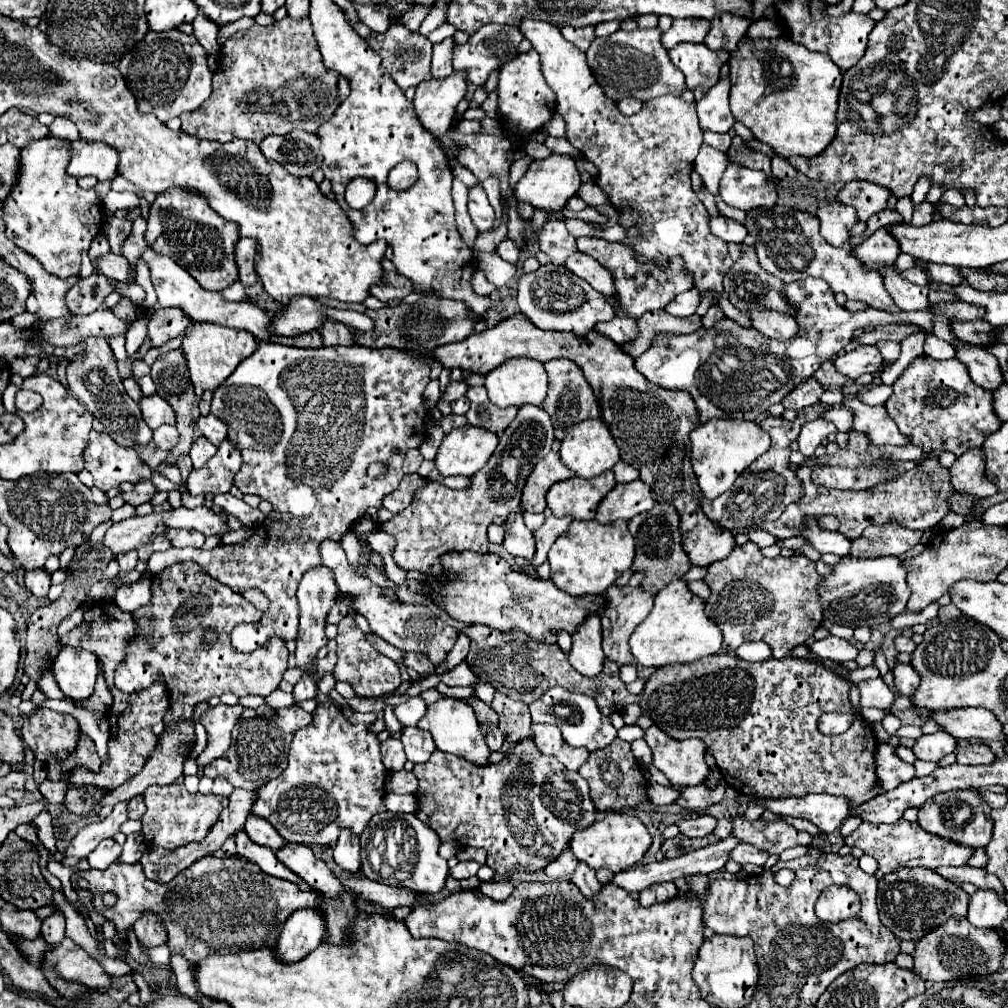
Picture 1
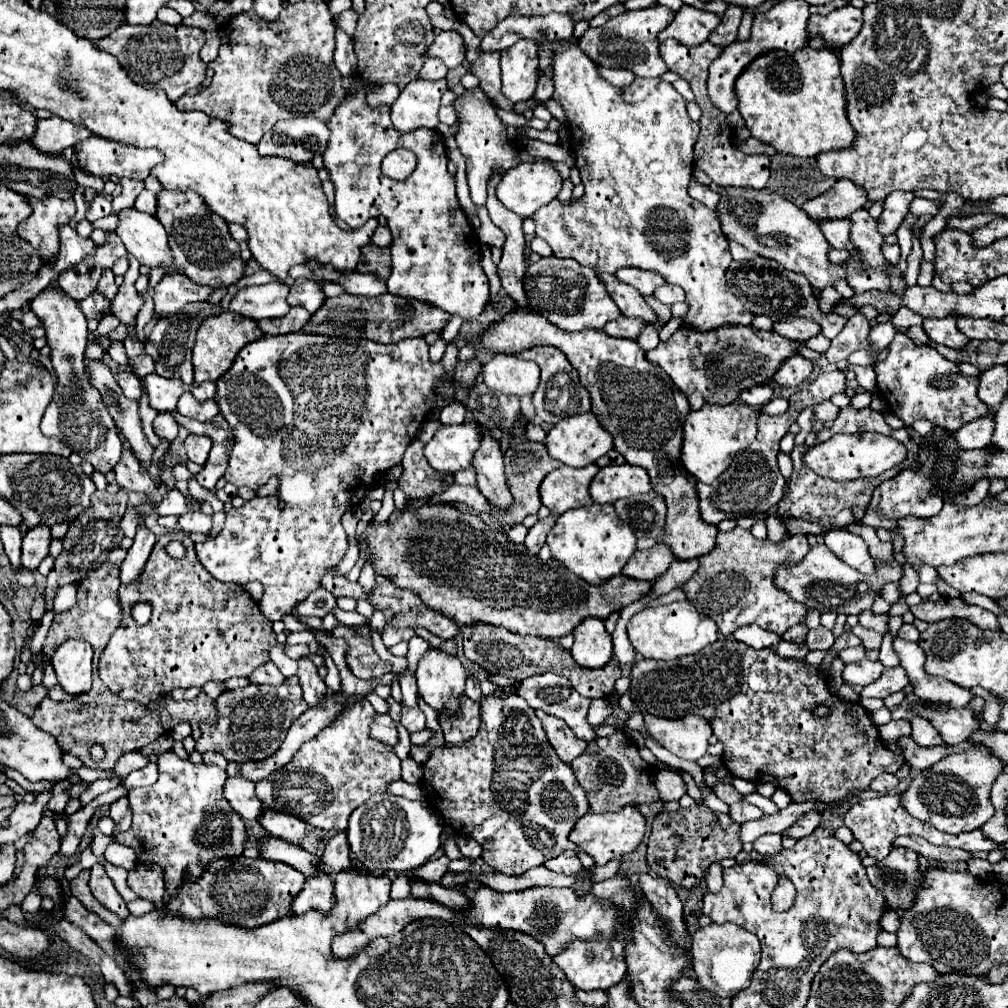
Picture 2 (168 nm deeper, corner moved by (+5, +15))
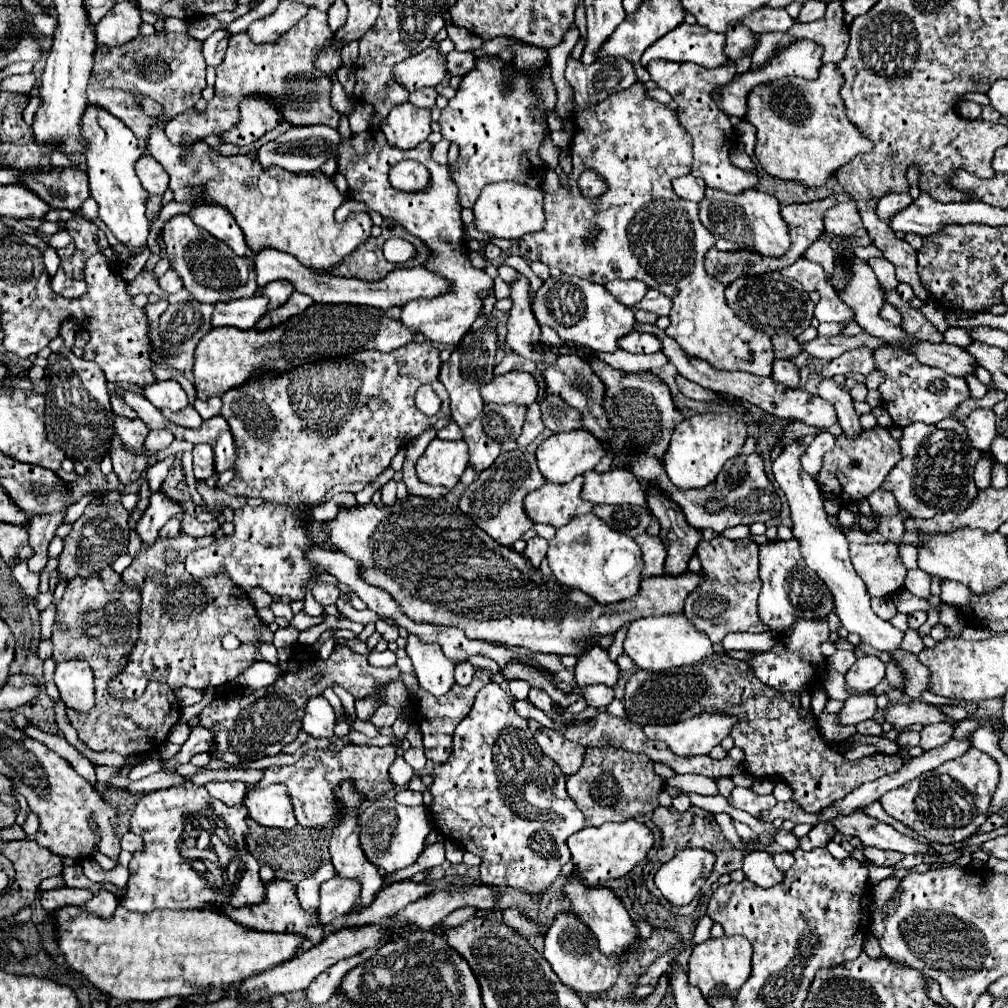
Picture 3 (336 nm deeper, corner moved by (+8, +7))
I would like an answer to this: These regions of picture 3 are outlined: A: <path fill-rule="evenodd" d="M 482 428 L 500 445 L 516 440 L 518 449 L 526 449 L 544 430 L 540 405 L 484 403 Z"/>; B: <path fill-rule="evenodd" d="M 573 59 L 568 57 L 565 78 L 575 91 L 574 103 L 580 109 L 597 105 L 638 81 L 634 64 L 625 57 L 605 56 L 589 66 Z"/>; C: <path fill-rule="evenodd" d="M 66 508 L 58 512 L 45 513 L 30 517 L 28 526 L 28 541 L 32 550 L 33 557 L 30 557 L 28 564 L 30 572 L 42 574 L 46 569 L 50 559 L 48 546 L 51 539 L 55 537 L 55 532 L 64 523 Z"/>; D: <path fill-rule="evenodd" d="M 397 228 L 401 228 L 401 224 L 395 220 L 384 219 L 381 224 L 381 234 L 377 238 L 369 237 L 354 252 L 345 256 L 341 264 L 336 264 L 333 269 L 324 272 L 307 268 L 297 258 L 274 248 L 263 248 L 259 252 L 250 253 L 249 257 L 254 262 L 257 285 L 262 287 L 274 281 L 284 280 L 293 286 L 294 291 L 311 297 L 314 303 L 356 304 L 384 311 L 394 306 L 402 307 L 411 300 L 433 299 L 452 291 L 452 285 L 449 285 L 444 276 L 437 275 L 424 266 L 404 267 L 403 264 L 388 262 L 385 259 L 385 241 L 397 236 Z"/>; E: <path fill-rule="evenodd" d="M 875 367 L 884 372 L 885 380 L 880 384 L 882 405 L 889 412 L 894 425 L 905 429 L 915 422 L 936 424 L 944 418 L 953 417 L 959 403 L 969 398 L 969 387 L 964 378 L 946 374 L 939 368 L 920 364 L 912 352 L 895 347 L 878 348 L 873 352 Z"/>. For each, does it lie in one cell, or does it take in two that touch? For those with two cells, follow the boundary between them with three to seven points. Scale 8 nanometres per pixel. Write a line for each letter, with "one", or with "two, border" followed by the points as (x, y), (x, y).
A: two, border (528, 407), (520, 434), (516, 440)
B: one
C: one
D: two, border (404, 267), (392, 269), (383, 278), (376, 281), (335, 276), (323, 272)
E: one

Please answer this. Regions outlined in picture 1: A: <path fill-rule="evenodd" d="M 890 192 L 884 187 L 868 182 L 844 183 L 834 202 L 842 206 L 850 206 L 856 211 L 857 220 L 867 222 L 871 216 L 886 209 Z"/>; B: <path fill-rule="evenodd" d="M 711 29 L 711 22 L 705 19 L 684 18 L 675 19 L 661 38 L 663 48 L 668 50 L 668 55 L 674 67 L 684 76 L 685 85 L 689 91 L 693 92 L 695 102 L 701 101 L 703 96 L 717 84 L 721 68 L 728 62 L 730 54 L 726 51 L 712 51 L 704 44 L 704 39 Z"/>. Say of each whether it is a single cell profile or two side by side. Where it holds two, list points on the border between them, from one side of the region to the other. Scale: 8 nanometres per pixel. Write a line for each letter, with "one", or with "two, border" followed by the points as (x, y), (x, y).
A: one
B: two, border (703, 43), (681, 42), (668, 50)

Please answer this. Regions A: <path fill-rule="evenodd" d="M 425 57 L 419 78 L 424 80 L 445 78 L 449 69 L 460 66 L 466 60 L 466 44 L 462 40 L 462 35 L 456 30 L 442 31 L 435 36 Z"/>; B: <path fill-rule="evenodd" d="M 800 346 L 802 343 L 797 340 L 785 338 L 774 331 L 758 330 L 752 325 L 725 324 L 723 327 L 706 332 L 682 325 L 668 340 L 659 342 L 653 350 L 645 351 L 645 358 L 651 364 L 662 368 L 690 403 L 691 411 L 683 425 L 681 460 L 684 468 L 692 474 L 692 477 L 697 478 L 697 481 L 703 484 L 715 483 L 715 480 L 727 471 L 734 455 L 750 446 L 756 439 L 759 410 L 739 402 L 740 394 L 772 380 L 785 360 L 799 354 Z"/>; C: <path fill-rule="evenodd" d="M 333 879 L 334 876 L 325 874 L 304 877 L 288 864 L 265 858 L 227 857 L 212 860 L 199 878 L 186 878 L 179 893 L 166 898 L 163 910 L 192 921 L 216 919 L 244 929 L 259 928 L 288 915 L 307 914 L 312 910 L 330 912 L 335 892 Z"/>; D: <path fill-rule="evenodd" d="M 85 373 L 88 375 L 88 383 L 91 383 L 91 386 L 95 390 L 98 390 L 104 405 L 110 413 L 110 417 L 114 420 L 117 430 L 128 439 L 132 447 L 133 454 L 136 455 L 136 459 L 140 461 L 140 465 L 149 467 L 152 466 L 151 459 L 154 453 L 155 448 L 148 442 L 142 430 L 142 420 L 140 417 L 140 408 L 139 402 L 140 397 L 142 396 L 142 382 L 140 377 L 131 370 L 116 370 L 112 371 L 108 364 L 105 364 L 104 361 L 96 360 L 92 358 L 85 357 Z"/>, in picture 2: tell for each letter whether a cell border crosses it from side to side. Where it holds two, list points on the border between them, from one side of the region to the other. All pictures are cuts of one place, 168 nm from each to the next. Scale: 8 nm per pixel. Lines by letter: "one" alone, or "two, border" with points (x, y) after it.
A: two, border (426, 58), (430, 56), (439, 58), (449, 68)
B: two, border (738, 402), (726, 404), (706, 402), (699, 408), (691, 410)
C: two, border (306, 877), (303, 886), (291, 900), (291, 914)
D: two, border (116, 372), (116, 383), (120, 390), (136, 401)

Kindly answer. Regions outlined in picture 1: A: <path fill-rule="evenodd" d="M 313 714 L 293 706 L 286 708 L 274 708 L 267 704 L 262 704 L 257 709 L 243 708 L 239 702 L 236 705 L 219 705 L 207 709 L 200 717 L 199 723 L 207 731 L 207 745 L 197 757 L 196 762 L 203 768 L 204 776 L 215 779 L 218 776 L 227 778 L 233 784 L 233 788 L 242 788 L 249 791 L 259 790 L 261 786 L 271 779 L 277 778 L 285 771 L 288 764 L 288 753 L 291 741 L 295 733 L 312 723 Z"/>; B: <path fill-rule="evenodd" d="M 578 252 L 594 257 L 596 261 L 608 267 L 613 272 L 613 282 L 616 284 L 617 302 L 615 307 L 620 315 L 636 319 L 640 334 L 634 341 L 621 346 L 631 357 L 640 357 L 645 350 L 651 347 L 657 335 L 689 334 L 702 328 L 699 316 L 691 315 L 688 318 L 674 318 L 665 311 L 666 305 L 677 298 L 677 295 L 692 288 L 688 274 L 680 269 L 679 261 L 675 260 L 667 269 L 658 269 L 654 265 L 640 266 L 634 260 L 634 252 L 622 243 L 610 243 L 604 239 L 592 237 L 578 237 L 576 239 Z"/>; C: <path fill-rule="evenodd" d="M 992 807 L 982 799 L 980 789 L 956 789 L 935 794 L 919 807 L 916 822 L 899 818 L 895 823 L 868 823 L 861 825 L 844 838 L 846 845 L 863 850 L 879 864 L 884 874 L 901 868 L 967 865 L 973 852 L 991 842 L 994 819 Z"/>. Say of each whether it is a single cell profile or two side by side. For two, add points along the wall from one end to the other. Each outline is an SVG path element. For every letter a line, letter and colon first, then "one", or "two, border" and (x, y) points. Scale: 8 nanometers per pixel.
A: two, border (243, 708), (231, 729), (229, 746), (220, 756), (203, 766)
B: two, border (664, 308), (647, 310), (636, 320)
C: two, border (916, 821), (923, 829), (933, 834), (974, 849)

